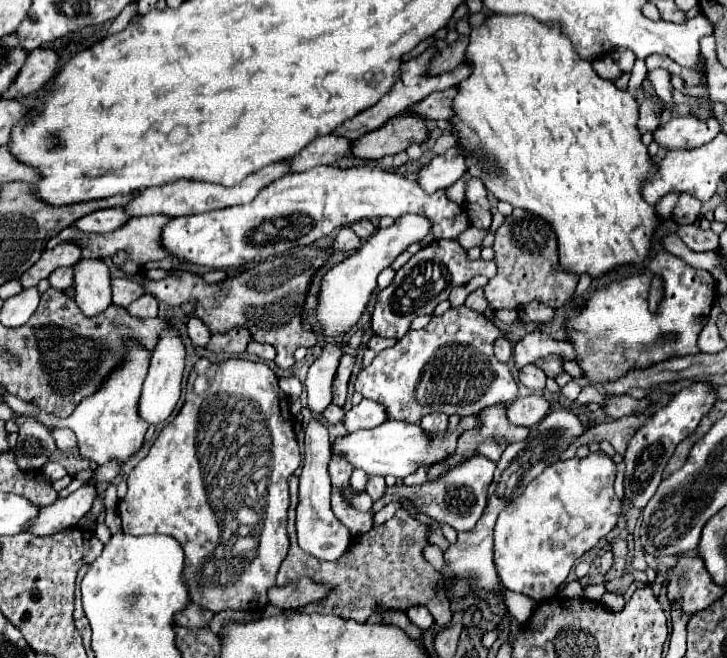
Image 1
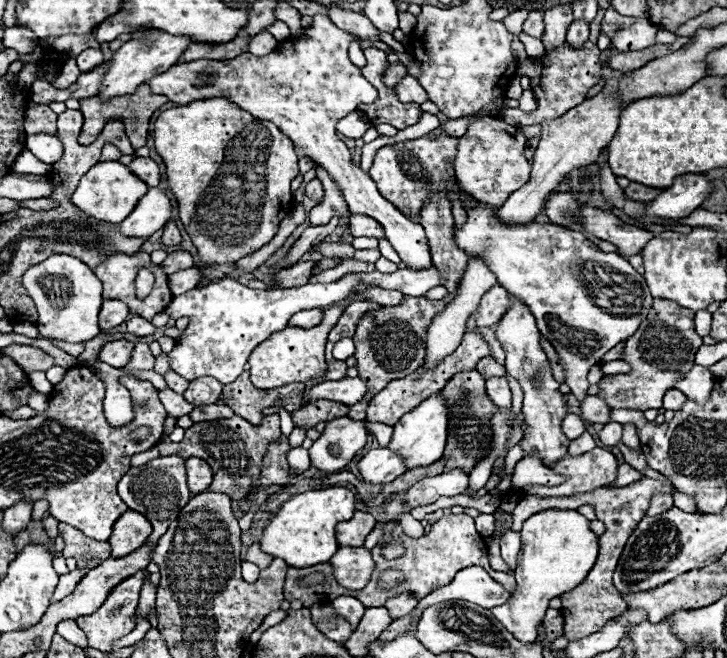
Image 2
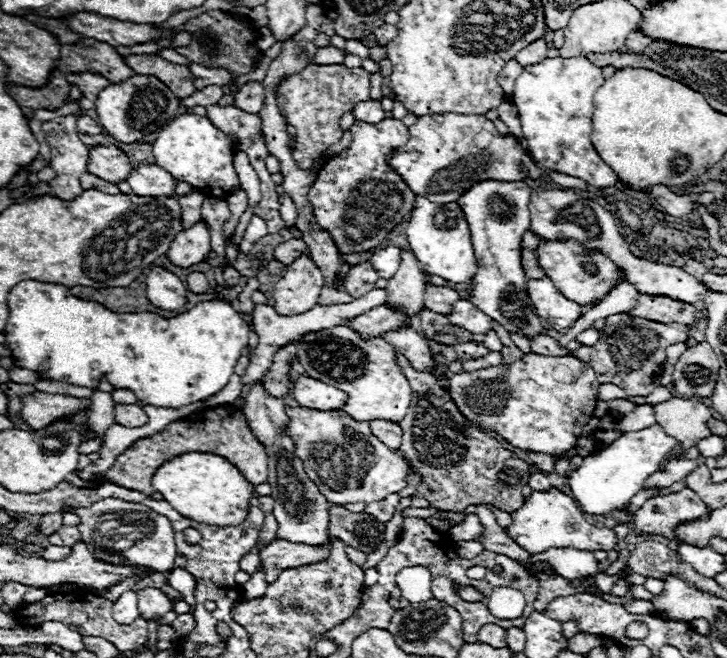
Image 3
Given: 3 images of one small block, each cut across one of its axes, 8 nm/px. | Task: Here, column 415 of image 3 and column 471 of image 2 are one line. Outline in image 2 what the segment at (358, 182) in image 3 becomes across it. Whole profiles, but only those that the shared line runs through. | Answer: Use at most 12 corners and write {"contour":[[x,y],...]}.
{"contour":[[460,138],[384,146],[370,178],[380,194],[414,222],[426,198],[454,180],[452,160]]}

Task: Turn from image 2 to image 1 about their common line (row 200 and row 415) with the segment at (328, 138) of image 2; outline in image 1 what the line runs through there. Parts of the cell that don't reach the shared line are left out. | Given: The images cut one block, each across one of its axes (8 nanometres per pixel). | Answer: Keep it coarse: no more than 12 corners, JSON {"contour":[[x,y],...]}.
{"contour":[[362,400],[346,412],[348,432],[380,426],[386,408]]}

